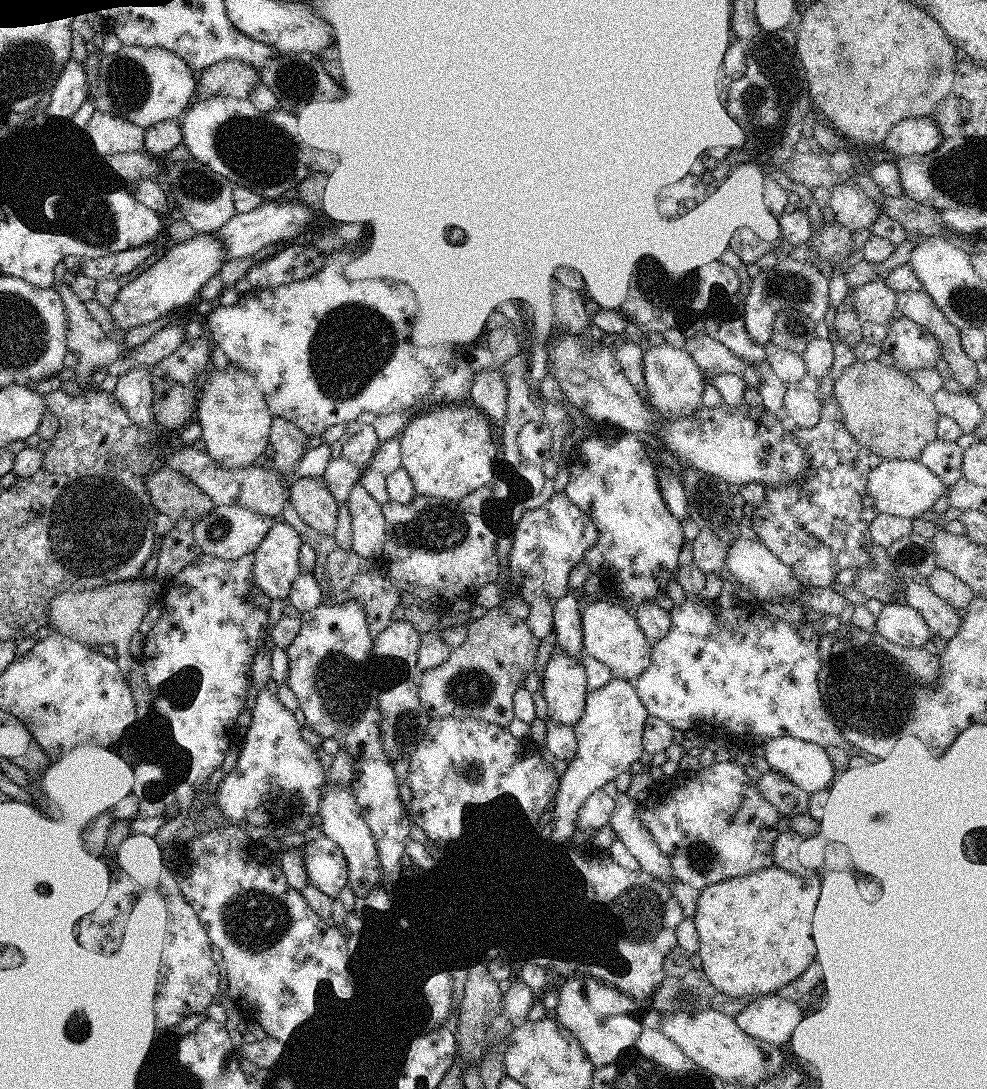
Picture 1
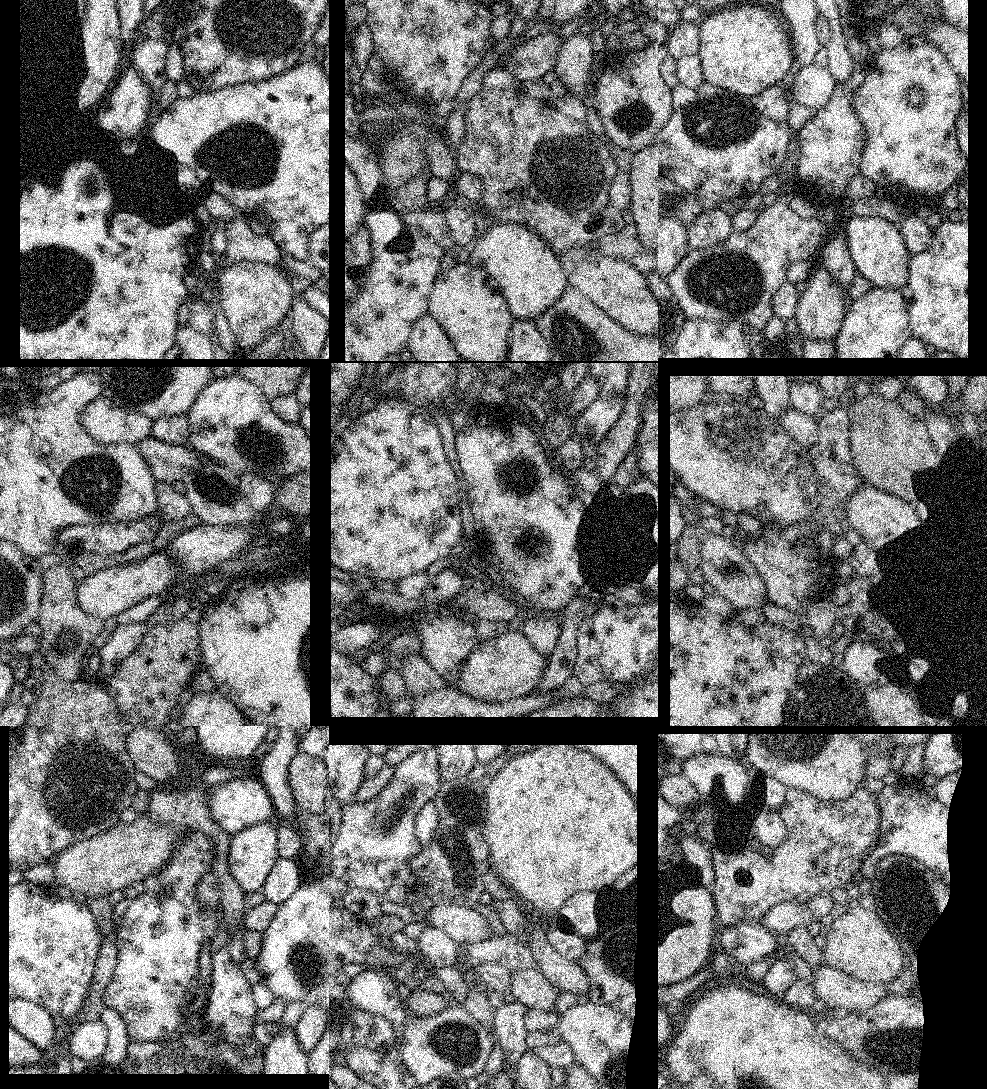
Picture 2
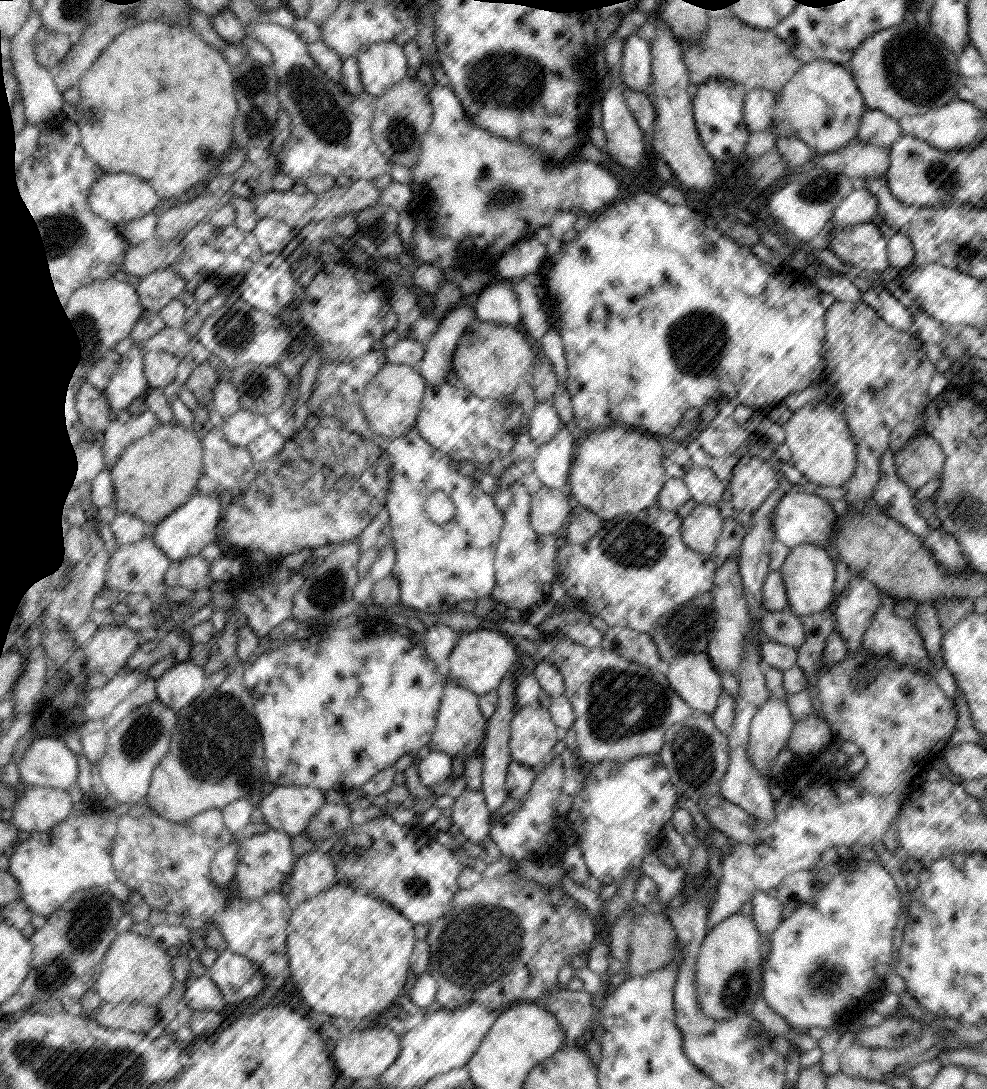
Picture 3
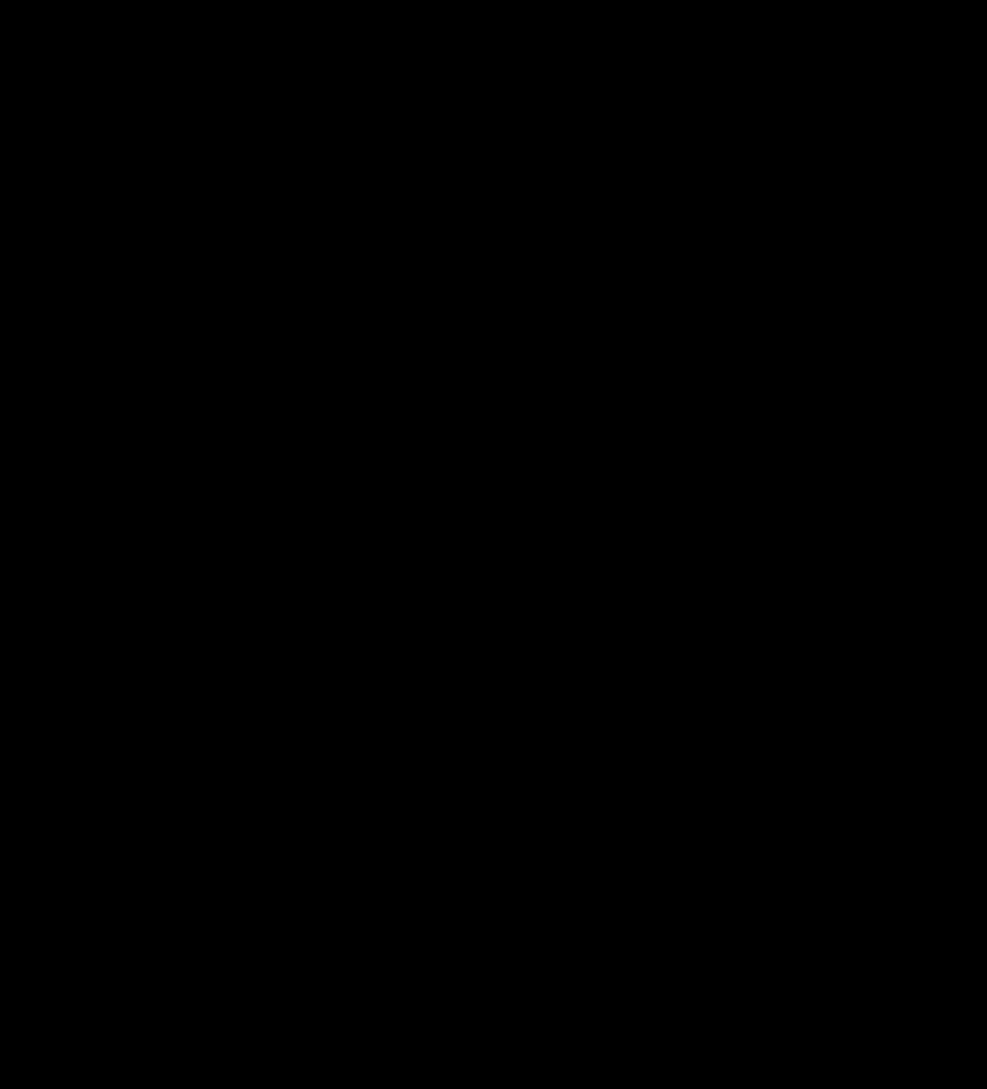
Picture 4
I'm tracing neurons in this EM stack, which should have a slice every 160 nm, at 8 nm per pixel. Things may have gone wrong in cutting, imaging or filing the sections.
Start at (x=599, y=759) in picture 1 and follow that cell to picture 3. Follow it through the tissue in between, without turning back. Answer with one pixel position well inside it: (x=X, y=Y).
(x=460, y=731)

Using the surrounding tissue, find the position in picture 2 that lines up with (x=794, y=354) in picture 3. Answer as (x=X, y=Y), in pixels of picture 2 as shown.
(x=242, y=662)

